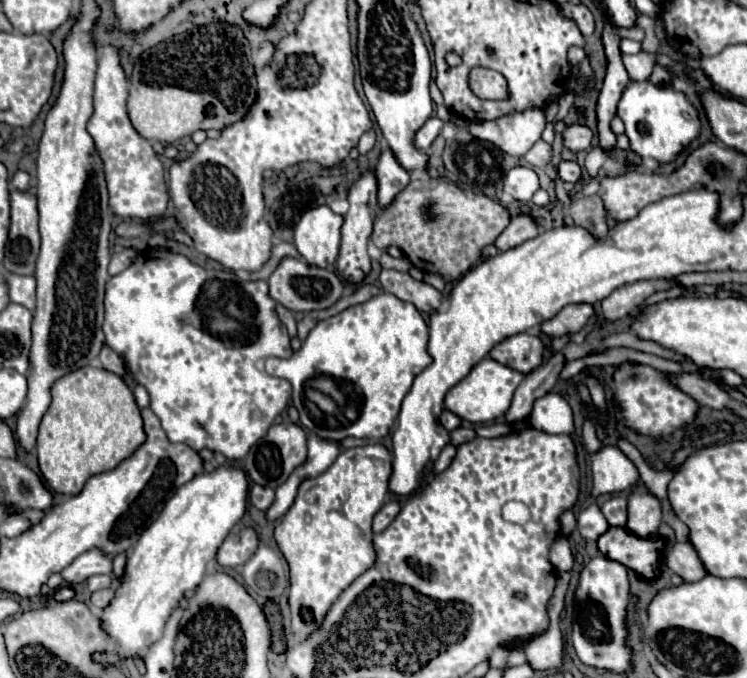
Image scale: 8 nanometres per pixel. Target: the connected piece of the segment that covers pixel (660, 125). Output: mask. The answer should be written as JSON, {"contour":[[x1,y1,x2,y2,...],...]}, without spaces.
{"contour":[[631,82,617,106,617,116,625,124,625,134,631,142,631,150,641,158,655,158,657,162,671,162,671,156,681,154,701,134,699,112,687,100,683,92,671,86,657,86,653,82]]}

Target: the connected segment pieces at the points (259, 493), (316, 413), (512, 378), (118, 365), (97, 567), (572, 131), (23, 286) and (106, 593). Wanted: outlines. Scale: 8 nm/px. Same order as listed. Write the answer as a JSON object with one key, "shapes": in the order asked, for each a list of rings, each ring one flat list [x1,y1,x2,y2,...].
{"shapes":[[[253,484,253,486,249,488,249,502,251,502,255,508,259,508,259,510,267,510,267,508,271,506,273,498,275,498,273,488,259,486,259,484]],[[379,294,369,302,351,306,337,316,321,320,291,358,269,358,265,362,265,370,271,376,291,382,293,406,297,408,301,426,307,432,329,440,343,440,347,436,381,440,395,424,401,402,411,390,415,376,431,364,427,338,427,324,413,304,403,302,393,294]],[[483,358,459,384,455,384,447,396,445,396,445,408,455,412,459,418,469,420,469,422,491,422,497,420,501,416,505,416,505,412,511,406,513,394,517,390,517,386,521,384,523,374,499,364,493,358]],[[105,346,105,348,101,350,99,358,101,358,101,364,103,364,103,368,105,368,105,370,115,372,115,374,123,374,123,372,125,372,125,366,123,366,121,356,119,356,119,354,115,354,109,346]],[[85,552,61,572,67,586,77,586,95,574,111,574,111,560,103,552]],[[571,124,563,132,563,146,569,148,571,152,581,152,591,146,593,132,585,124]],[[5,272,9,282,9,298,15,304,23,304,25,308,35,308,35,276,21,276,13,272]],[[107,588,107,590,99,590,99,592,91,594,91,602,93,602,97,608,105,608,105,606,109,604,111,596,113,596,113,590,111,590,111,588]]]}

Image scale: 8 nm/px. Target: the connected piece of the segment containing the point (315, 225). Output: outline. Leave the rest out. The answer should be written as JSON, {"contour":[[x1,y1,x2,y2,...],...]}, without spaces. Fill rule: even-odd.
{"contour":[[327,206,307,210,294,226,295,246,309,266,331,268,339,256,343,218]]}

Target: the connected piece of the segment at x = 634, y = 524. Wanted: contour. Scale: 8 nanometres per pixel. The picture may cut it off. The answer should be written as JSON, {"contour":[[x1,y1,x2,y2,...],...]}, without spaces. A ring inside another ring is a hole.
{"contour":[[631,492,627,530,639,538,651,538,661,524,661,502,647,492]]}

